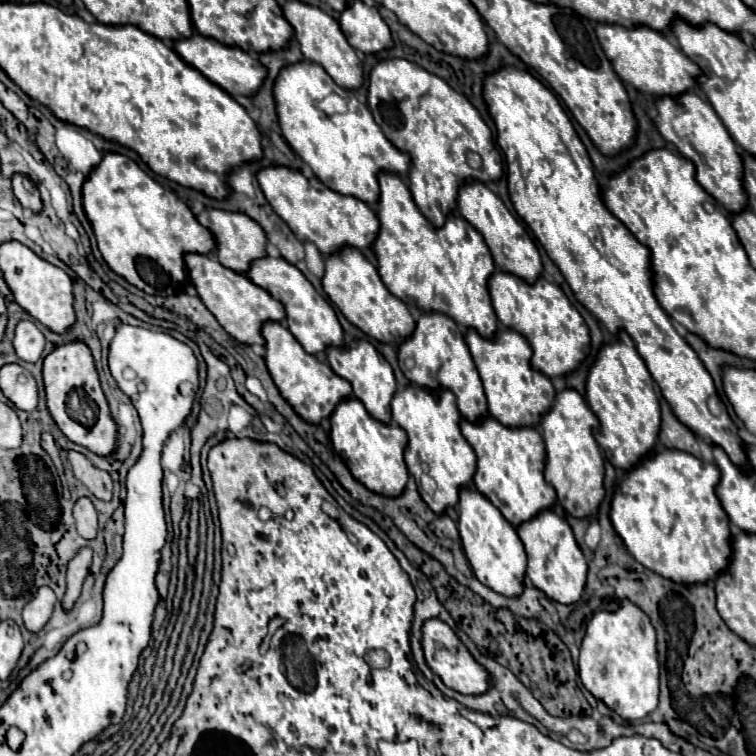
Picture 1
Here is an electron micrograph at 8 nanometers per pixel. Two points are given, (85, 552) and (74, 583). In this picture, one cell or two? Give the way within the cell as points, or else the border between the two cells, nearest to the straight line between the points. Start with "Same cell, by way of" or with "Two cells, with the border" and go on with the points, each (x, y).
Same cell, by way of (74, 567)

